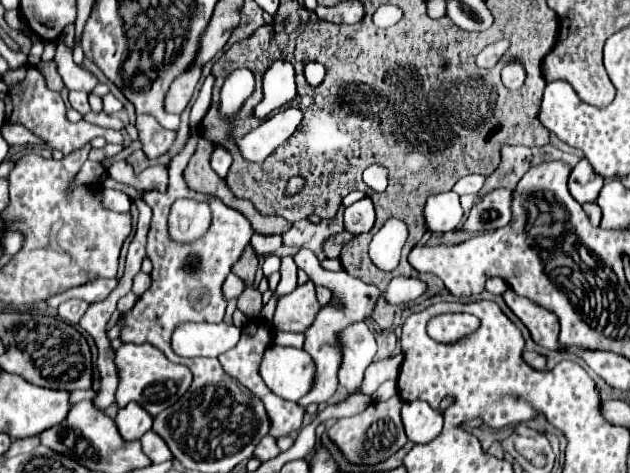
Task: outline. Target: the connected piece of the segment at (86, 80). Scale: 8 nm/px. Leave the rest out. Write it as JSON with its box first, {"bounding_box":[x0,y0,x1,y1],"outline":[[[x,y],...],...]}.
{"bounding_box":[55,42,97,94],"outline":[[[57,42],[55,64],[57,64],[59,76],[63,78],[63,82],[65,82],[65,86],[69,90],[83,90],[83,92],[89,94],[97,86],[97,78],[91,72],[79,68],[73,62],[73,54],[71,54],[71,50],[63,42]]]}

